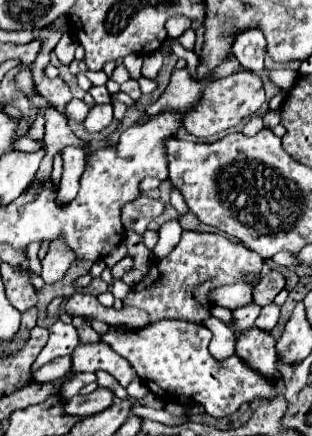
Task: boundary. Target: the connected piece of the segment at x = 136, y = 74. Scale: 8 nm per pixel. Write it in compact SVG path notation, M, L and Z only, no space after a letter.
M126 56L124 58L124 66L128 68L130 76L134 80L138 80L140 78L140 68L142 68L142 56Z

